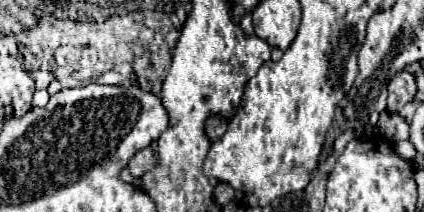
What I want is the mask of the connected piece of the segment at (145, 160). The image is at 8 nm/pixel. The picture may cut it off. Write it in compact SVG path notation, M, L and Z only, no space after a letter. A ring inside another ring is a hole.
M142 148L140 152L136 152L136 156L128 162L128 170L134 178L140 178L144 172L148 172L148 168L152 168L152 164L156 164L154 152L152 148Z

